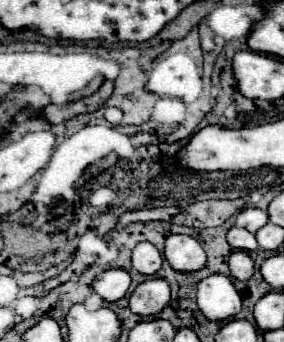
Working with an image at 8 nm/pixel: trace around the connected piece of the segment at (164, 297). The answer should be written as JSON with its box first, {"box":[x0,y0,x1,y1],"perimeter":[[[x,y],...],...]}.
{"box":[130,279,170,315],"perimeter":[[[150,279],[140,283],[130,295],[130,309],[136,315],[156,315],[170,303],[170,287],[164,279]]]}

